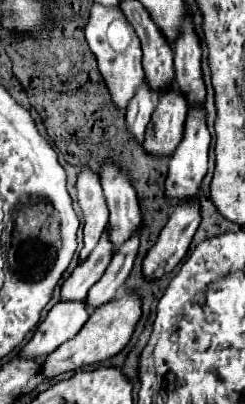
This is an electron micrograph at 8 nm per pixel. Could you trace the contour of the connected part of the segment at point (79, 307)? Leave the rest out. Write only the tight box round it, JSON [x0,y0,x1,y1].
[19,301,89,361]

